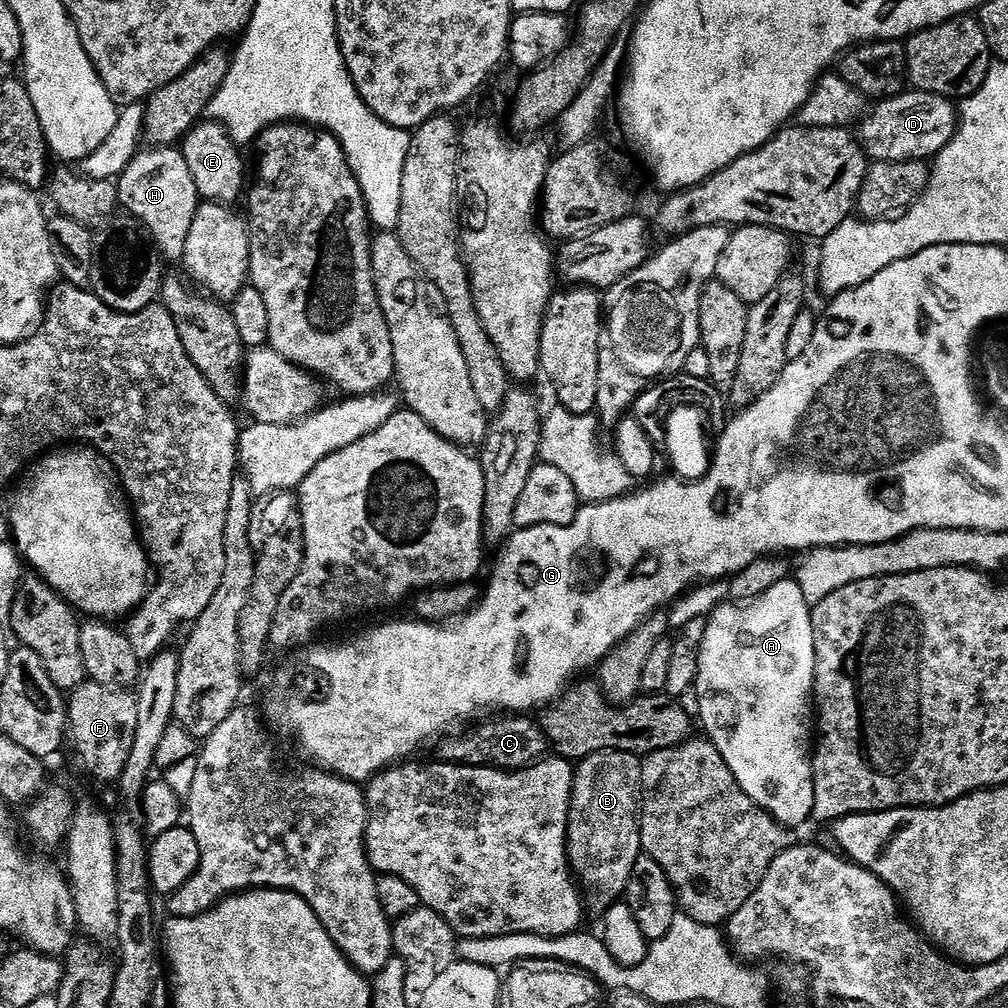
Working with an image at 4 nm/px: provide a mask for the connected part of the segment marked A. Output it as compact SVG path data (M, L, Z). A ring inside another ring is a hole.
M789 578L778 582L778 586L770 586L766 594L747 602L722 602L707 617L703 625L704 637L698 640L700 654L700 669L696 679L694 697L700 707L700 720L704 723L703 735L712 741L712 745L722 754L726 766L734 774L738 786L742 786L744 793L762 810L766 810L779 824L789 830L796 830L799 824L813 819L814 810L814 774L812 773L812 757L810 749L814 744L814 689L816 686L816 655L814 654L814 626L812 625L812 608L807 598L802 594L800 585L795 579Z

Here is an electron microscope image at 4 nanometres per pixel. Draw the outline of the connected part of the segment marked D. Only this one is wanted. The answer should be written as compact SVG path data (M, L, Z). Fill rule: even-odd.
M905 90L899 96L892 96L889 100L881 100L871 105L870 111L859 121L858 139L873 161L928 162L951 142L957 127L958 108L949 97Z

